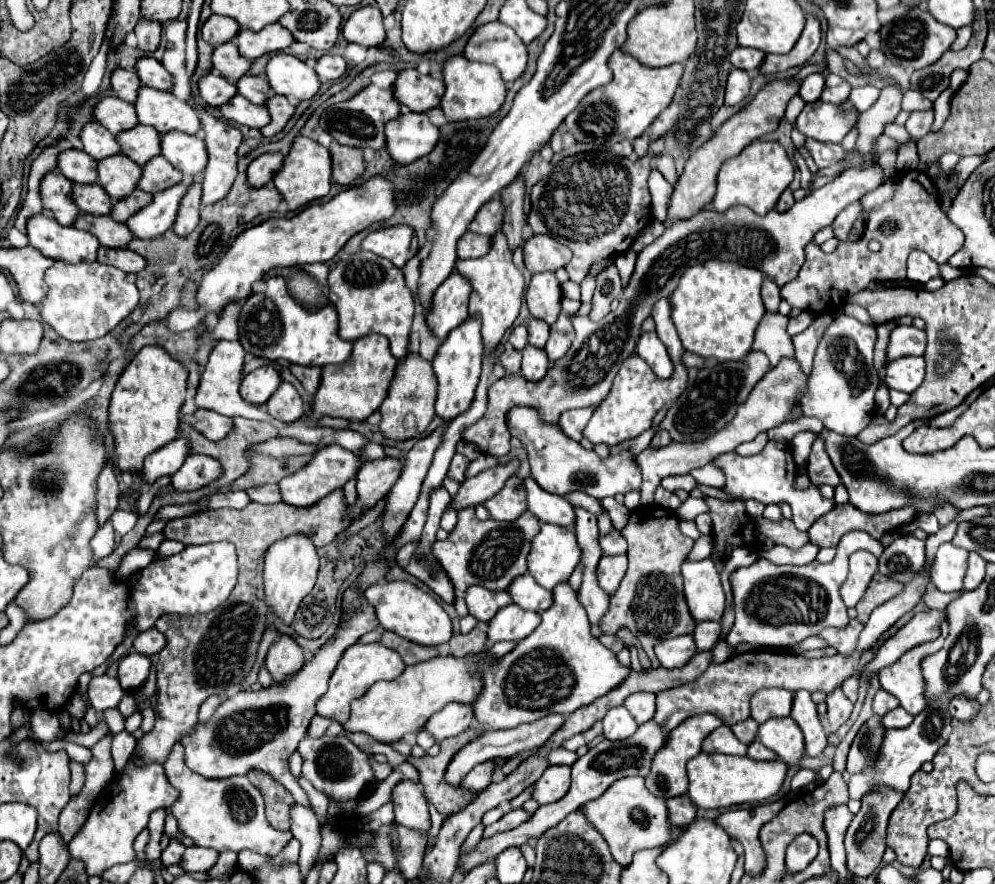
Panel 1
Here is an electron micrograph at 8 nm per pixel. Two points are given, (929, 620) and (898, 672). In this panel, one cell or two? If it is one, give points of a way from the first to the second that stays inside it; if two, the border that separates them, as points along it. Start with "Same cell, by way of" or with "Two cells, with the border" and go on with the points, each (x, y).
Two cells, with the border (878, 674), (883, 667), (896, 663), (907, 651), (913, 650), (915, 647), (925, 643), (933, 642), (941, 636)

